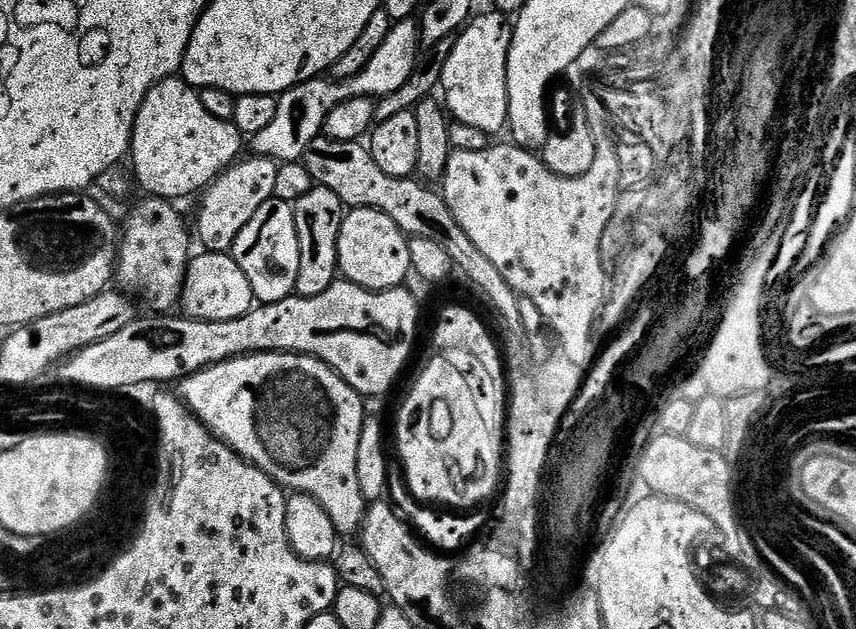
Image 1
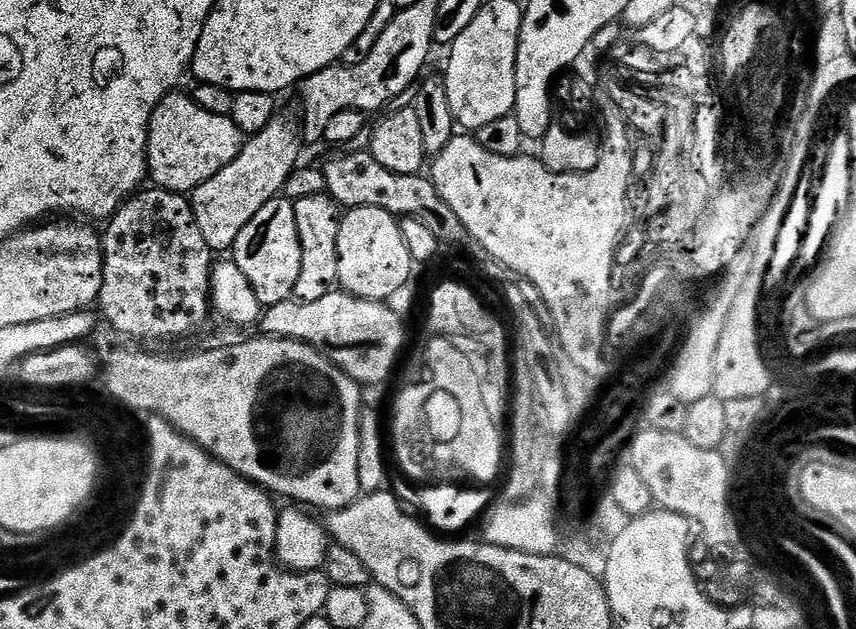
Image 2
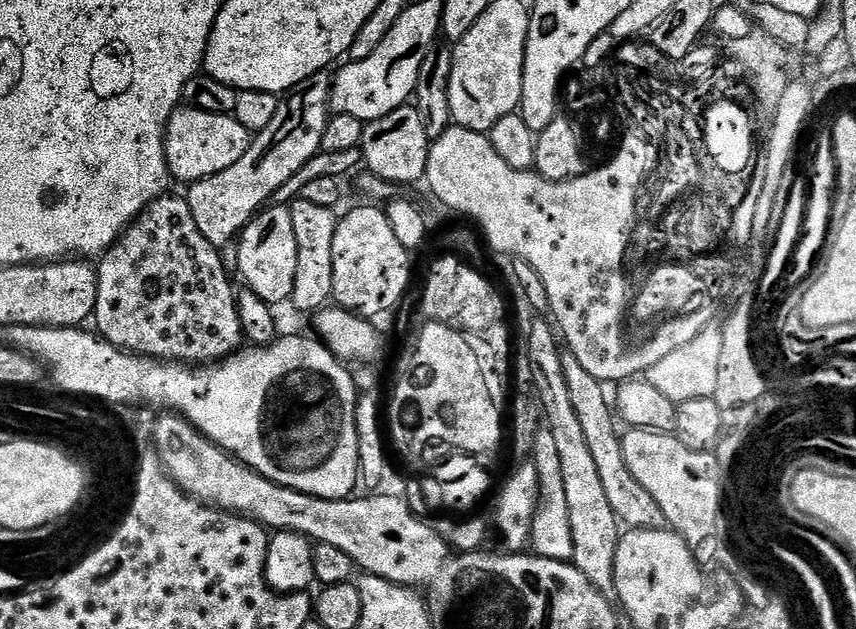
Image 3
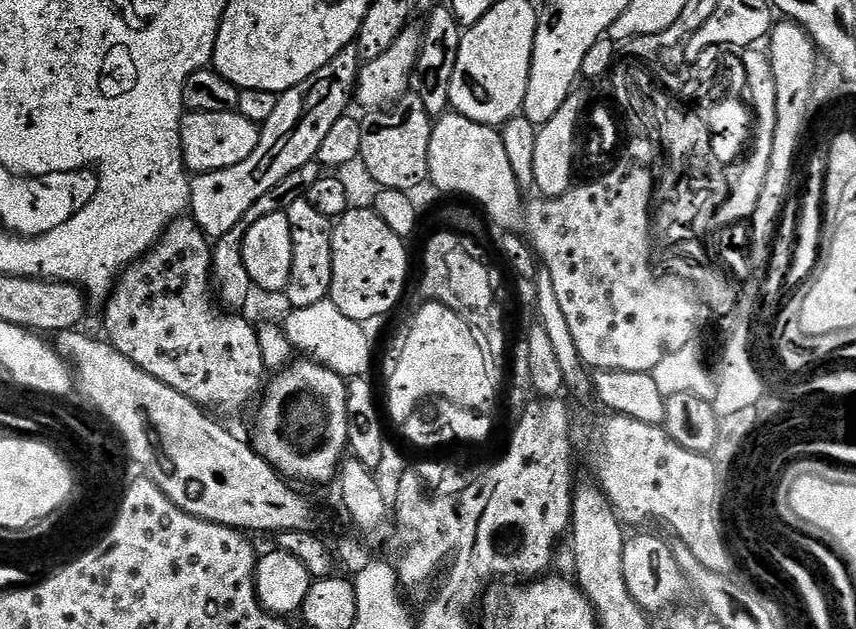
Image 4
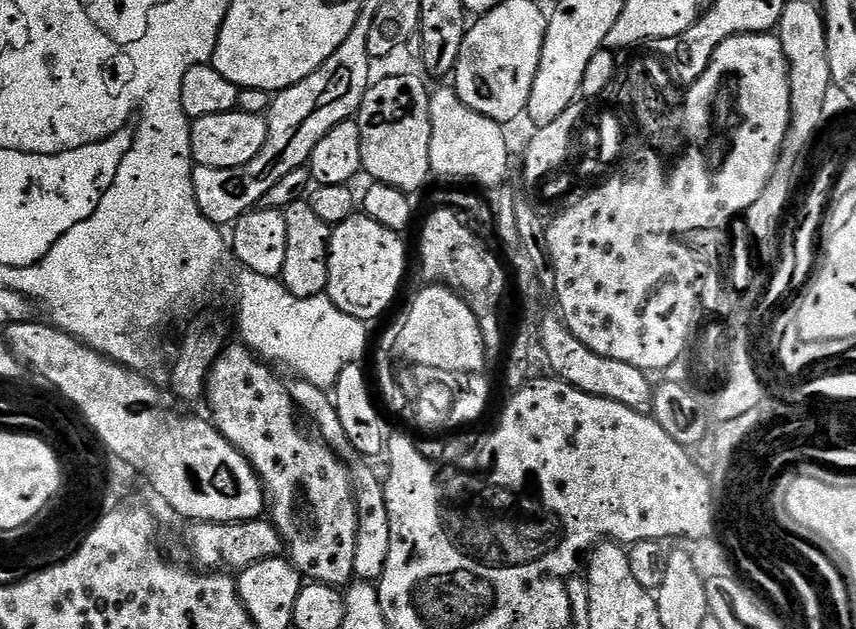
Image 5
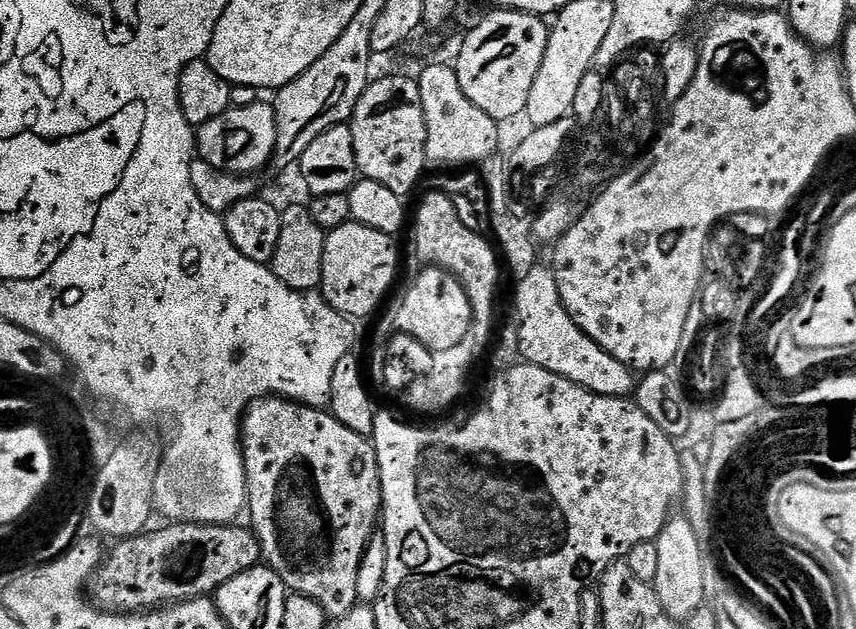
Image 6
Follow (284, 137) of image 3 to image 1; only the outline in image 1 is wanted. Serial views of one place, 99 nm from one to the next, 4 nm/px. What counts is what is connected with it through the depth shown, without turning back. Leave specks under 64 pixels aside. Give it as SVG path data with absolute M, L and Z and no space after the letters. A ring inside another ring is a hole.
M252 154L249 157L249 160L241 159L221 172L199 197L200 213L196 216L196 224L194 220L194 236L205 252L231 253L246 222L250 222L250 218L258 214L262 202L274 197L274 181L278 179L280 164L265 156Z

